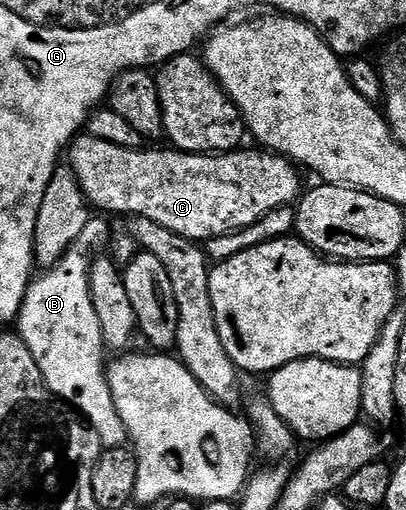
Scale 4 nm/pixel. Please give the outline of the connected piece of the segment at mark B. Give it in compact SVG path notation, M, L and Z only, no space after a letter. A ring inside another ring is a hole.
M105 216L89 218L79 237L78 245L67 251L55 266L47 268L29 284L23 307L17 315L16 331L31 356L34 357L44 383L60 398L79 409L89 421L101 446L108 450L127 442L127 431L109 389L104 355L104 338L99 328L98 315L90 297L90 255L84 246L92 249L111 244L112 232Z

